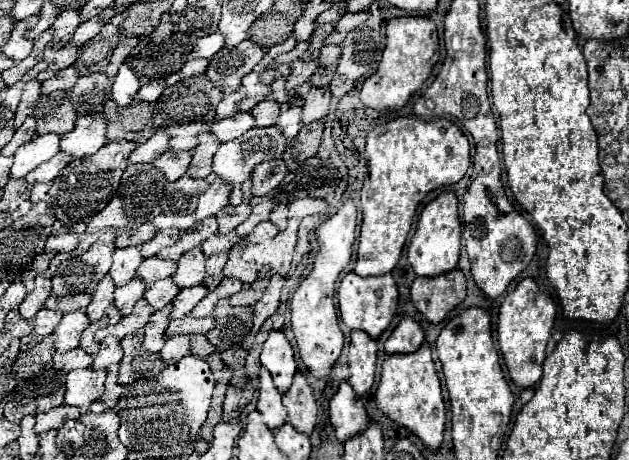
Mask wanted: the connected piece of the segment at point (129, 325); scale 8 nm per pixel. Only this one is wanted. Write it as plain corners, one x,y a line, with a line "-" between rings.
140,299
140,301
136,303
134,311
132,311
128,317
124,317
124,319
122,319
120,323
116,323
116,325
108,325
108,327
104,329
104,333
116,335
118,339
122,339
122,337
126,337
128,333
132,333
132,331
144,327
144,325
150,321
150,315
152,315
152,313
154,313
154,309
148,307
148,303
146,303
144,299

